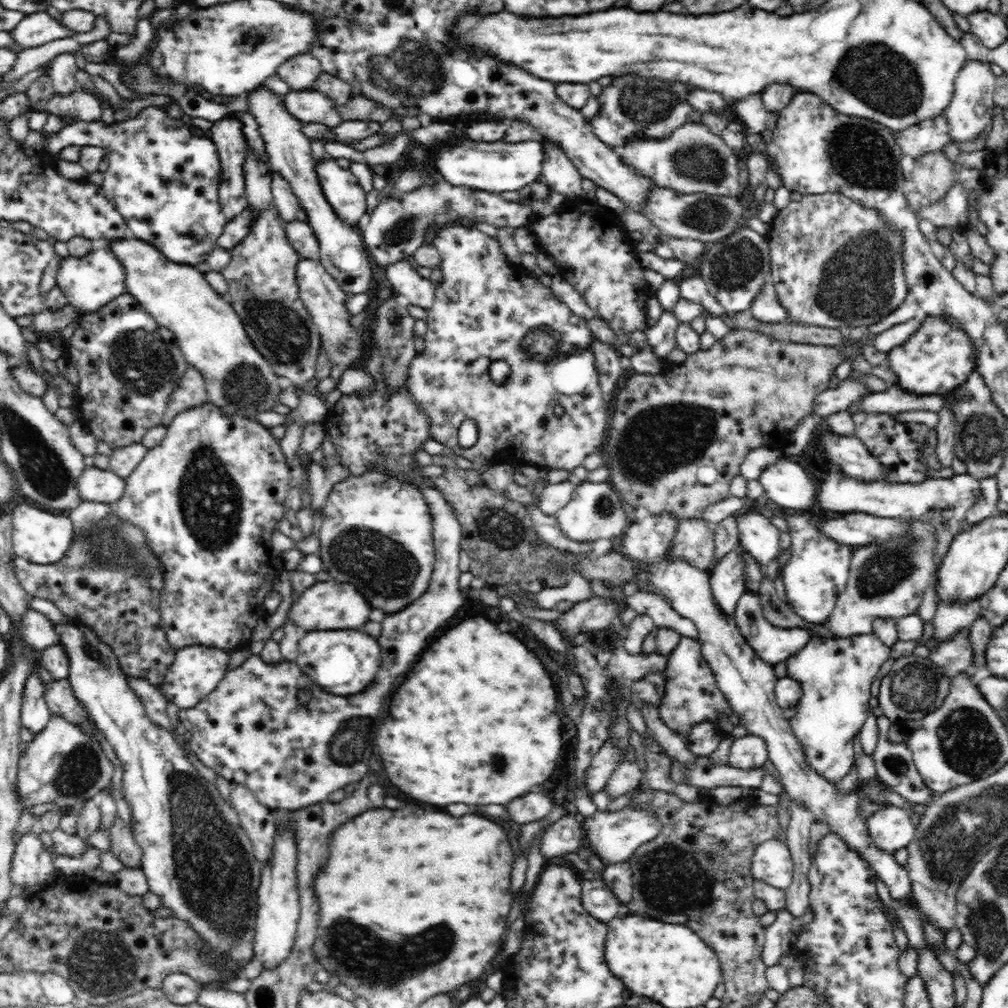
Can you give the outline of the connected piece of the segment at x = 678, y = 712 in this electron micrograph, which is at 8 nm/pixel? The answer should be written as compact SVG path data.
M682 637L676 648L666 654L666 657L668 657L668 664L662 672L667 679L667 684L666 692L660 700L659 715L668 728L678 734L688 734L695 724L710 722L722 712L724 714L732 712L731 704L728 704L724 693L718 688L712 669L704 660L698 639Z

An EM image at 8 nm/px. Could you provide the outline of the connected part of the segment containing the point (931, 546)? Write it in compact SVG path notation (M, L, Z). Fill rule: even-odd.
M904 518L903 522L909 524L909 532L904 537L892 537L884 542L872 542L862 545L854 552L850 560L849 577L844 590L838 594L834 610L830 618L824 623L828 624L830 632L838 638L848 638L873 632L872 623L876 619L897 619L908 616L917 610L922 602L922 592L926 590L932 578L936 563L934 551L936 550L936 532L928 530L930 526L926 520Z

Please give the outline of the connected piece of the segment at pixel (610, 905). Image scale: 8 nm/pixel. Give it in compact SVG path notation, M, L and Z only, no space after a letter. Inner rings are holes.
M602 879L582 882L582 901L584 909L600 921L608 922L616 914L624 912L624 908Z

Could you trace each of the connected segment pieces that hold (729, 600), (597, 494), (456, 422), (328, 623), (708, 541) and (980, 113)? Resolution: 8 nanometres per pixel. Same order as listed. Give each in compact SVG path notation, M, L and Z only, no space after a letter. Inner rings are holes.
M741 544L736 550L730 550L709 575L712 596L718 608L724 614L734 615L738 598L745 591L745 574L742 553L746 553Z
M586 480L577 485L568 504L556 510L554 516L562 532L576 542L594 542L599 538L610 540L620 536L627 525L626 512L622 509L619 493L608 480L601 483Z
M450 226L450 228L442 228L438 232L438 236L434 238L433 245L442 257L442 280L440 285L436 287L432 308L427 310L425 317L427 331L423 334L424 350L417 353L417 356L412 359L407 374L412 397L415 398L416 404L422 406L424 413L431 418L431 437L436 442L448 447L457 456L464 457L478 466L492 466L502 460L513 461L517 458L523 458L526 465L543 467L547 470L558 468L558 470L570 471L578 466L583 466L584 460L605 444L605 440L608 438L611 413L611 407L603 400L598 380L598 368L592 355L593 334L589 329L588 321L578 317L565 303L556 298L550 287L544 286L532 276L525 276L524 271L515 271L502 254L498 242L492 240L490 236L486 236L484 232L476 230L476 227ZM496 360L504 360L506 364L510 364L510 373L504 380L504 384L496 384L490 377L489 368ZM465 420L473 420L478 429L478 441L470 448L462 448L458 442L458 430Z
M340 580L318 581L309 586L289 608L287 620L304 632L312 632L313 629L362 629L363 624L369 621L372 608L355 585L348 582L350 584L342 584Z
M688 518L678 524L671 552L696 568L708 570L712 567L715 553L716 534L713 534L704 518Z
M966 60L960 72L956 74L952 100L944 112L950 130L949 135L954 143L972 142L983 135L985 128L991 124L994 112L996 76L991 71L991 63L987 60Z

